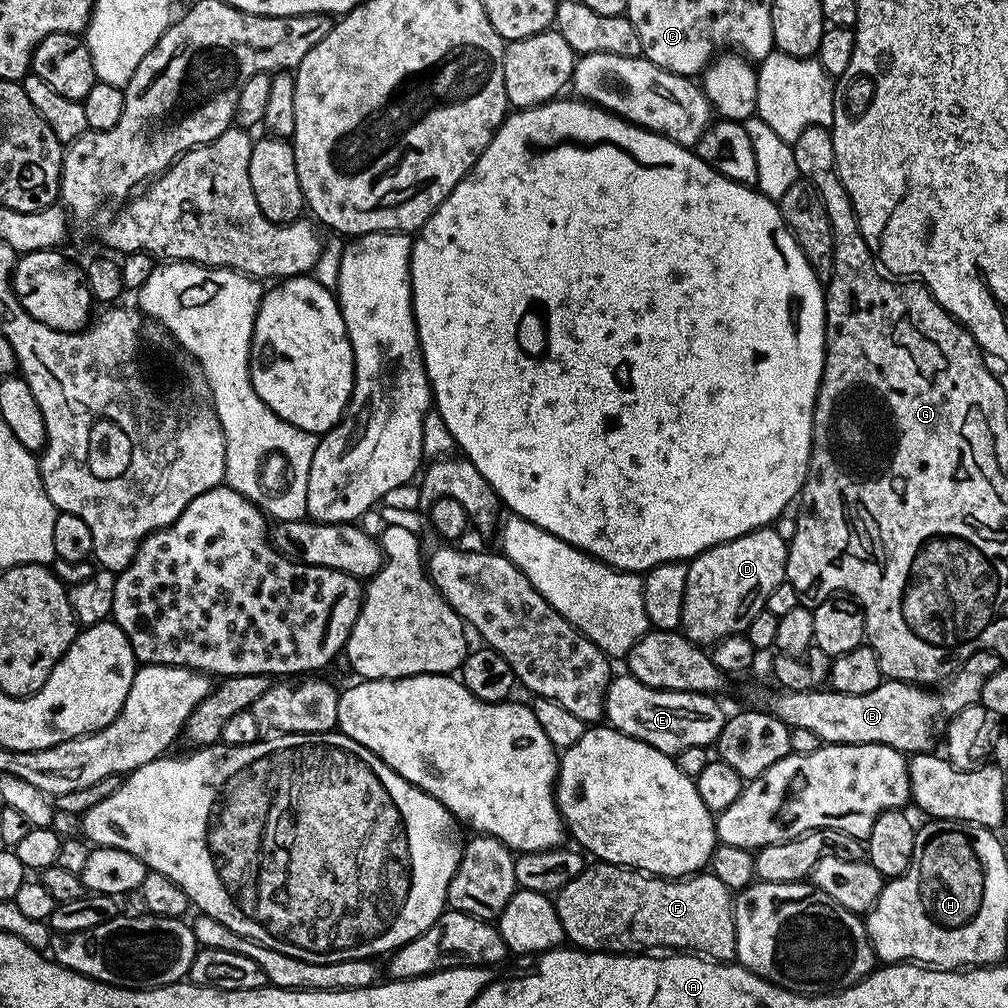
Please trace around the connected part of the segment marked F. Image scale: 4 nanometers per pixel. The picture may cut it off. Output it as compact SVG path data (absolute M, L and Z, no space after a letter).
M592 862L582 874L578 874L578 878L574 878L574 882L566 882L566 886L555 893L554 903L567 943L589 952L640 954L661 944L664 950L687 950L710 960L736 960L736 927L732 913L734 892L722 882L722 878L713 876L708 870L694 876L665 878L621 868L619 864Z

